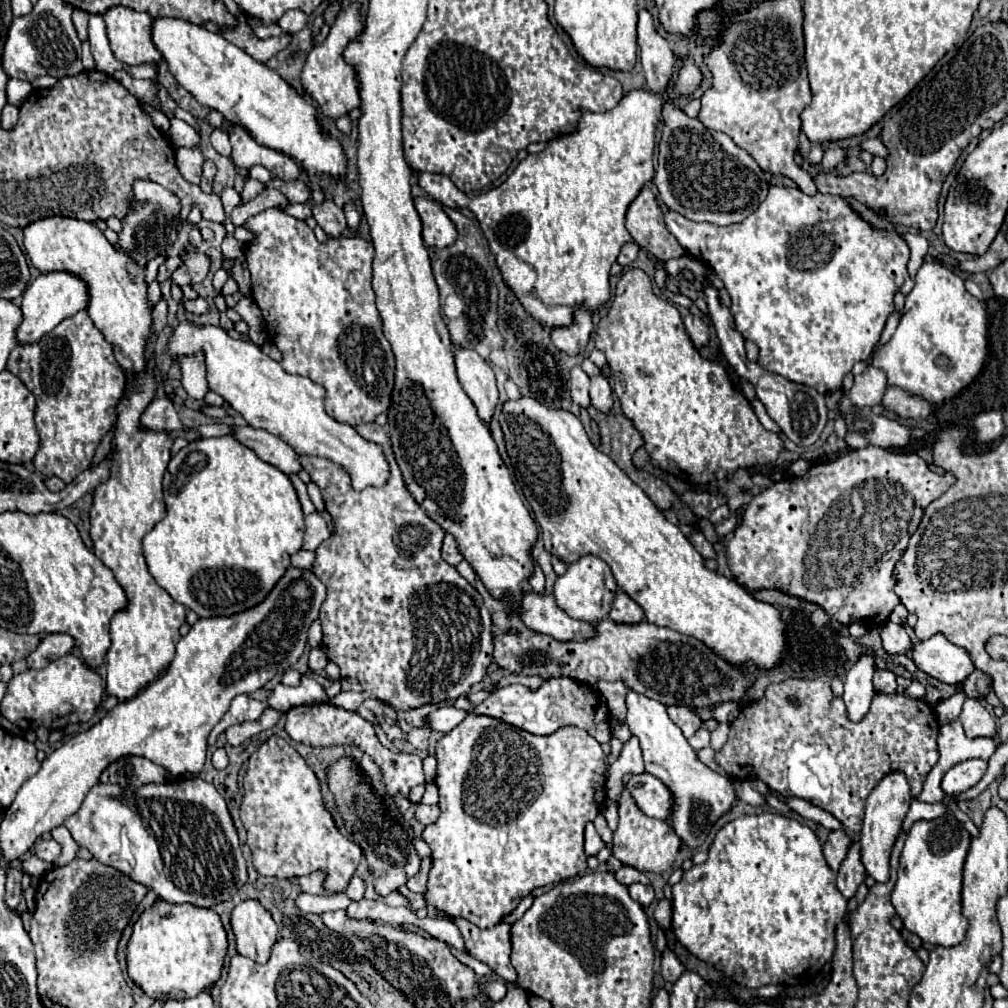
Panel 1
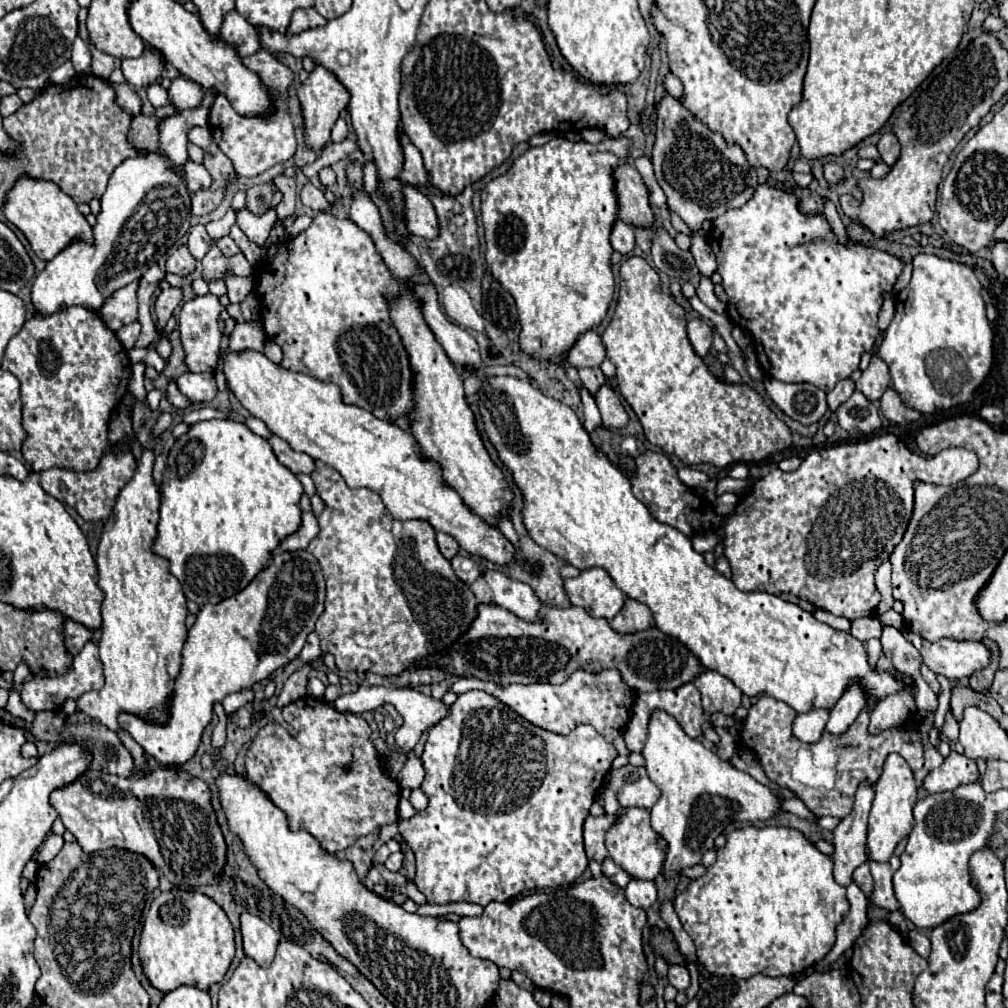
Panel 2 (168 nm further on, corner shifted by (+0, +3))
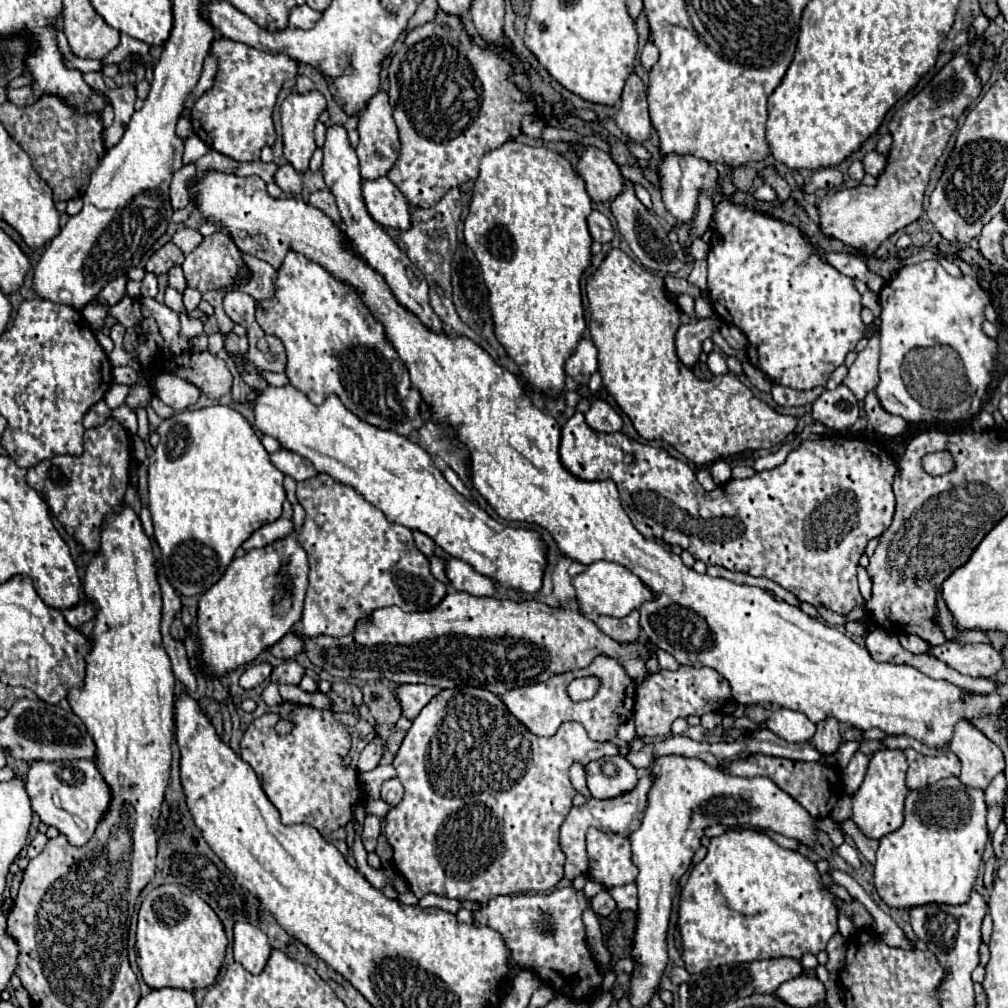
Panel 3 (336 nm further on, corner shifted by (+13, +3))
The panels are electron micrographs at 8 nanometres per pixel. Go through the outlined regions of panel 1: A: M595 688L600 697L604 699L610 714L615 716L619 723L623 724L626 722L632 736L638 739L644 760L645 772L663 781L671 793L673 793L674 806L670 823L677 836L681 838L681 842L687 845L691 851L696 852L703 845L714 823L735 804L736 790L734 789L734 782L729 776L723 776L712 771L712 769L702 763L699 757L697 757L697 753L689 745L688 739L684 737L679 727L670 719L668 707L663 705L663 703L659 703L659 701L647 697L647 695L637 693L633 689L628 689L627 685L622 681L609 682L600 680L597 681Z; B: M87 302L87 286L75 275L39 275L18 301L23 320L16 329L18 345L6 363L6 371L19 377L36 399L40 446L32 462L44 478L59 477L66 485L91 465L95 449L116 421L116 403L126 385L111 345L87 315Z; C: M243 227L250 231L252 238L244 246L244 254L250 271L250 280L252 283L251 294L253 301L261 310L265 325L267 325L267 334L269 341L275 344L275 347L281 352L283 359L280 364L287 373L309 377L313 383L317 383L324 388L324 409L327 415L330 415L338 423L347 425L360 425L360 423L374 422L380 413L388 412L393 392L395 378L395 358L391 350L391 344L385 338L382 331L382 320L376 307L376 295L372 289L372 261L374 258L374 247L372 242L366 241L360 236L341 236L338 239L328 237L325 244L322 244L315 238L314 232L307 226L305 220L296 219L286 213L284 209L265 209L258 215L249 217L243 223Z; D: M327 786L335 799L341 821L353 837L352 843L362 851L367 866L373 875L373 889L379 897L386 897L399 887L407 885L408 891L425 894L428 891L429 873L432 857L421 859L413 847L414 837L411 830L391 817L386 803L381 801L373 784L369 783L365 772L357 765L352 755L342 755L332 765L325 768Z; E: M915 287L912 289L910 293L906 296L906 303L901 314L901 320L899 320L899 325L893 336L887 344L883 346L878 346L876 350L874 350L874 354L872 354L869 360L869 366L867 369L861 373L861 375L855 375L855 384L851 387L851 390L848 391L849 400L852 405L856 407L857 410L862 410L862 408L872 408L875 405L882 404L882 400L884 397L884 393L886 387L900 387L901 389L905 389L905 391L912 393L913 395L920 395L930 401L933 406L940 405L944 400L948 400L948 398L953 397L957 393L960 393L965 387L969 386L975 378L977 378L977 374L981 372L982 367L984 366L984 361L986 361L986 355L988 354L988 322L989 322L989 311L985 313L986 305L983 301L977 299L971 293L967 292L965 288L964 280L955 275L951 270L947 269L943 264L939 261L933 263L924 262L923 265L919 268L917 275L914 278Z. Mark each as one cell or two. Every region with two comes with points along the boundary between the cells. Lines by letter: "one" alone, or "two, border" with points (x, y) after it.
A: two, border (628, 689), (624, 697), (626, 721)
B: two, border (85, 310), (78, 310), (69, 317), (63, 318), (37, 342), (18, 345)
C: one
D: two, border (422, 859), (417, 873), (406, 883)
E: two, border (869, 364), (876, 366), (883, 373), (888, 385)

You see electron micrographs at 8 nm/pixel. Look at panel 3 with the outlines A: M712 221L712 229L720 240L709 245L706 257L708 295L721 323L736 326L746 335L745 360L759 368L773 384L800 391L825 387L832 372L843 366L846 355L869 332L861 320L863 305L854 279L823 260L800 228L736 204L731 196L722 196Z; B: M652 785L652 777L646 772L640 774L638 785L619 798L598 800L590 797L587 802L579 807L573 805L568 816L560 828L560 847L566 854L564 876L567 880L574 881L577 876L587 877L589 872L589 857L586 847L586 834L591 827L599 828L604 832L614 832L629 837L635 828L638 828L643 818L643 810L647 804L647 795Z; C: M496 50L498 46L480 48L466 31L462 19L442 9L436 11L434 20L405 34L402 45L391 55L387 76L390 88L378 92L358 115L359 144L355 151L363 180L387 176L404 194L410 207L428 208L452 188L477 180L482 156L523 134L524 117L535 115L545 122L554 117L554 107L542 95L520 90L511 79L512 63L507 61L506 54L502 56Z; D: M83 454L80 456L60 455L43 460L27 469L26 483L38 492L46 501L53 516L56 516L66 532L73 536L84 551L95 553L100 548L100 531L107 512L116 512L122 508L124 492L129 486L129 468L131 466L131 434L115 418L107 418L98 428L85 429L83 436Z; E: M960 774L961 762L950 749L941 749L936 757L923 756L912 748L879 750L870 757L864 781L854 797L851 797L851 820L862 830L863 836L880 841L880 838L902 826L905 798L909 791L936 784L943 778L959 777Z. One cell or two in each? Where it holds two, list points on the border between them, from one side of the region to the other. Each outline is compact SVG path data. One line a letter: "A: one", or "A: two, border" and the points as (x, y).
A: one
B: one
C: two, border (387, 89), (392, 116), (400, 142), (397, 159), (387, 172), (387, 175)
D: one
E: two, border (903, 750), (902, 752), (907, 763), (904, 782), (909, 790)

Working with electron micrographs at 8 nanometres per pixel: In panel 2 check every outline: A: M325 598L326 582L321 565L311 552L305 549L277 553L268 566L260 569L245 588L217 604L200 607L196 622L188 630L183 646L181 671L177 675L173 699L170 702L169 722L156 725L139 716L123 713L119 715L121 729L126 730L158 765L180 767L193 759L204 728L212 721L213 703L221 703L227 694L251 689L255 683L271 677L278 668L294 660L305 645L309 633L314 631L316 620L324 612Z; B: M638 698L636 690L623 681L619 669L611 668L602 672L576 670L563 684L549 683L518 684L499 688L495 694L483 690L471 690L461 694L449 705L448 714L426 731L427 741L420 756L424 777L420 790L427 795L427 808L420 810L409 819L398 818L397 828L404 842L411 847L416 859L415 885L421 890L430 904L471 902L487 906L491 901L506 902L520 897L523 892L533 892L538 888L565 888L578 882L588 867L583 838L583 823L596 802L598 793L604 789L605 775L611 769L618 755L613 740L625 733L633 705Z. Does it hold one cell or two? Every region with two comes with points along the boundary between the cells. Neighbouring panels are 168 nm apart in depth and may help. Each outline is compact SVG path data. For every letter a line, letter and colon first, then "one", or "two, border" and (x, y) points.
A: one
B: two, border (495, 694), (535, 725), (554, 733), (566, 734), (579, 724), (589, 724), (611, 743)

